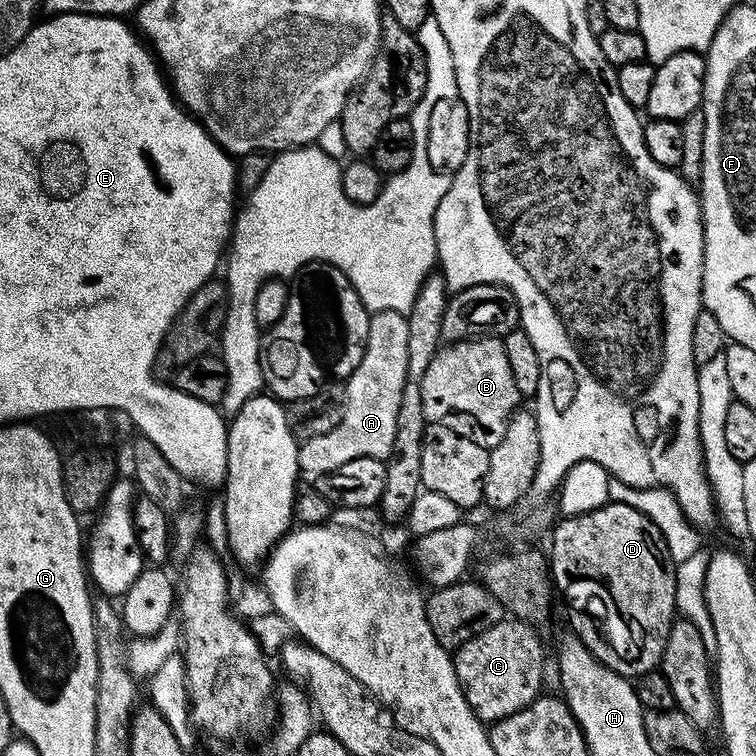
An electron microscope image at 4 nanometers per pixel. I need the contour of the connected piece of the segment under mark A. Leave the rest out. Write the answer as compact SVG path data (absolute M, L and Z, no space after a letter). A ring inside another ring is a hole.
M386 310L369 315L370 330L366 338L366 350L362 354L362 362L353 370L346 381L346 399L344 417L330 434L322 434L322 438L310 438L300 444L300 471L313 478L326 476L338 470L338 466L346 466L346 462L354 462L354 458L378 458L386 461L392 453L395 442L395 431L398 430L398 408L402 406L402 392L406 386L407 345L410 335L407 315L403 312Z

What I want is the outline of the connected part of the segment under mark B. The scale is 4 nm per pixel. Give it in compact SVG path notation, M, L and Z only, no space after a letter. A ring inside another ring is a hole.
M480 334L471 340L445 343L426 368L426 374L422 378L422 408L426 410L428 423L450 426L454 434L462 434L462 438L470 438L470 442L478 442L478 446L489 450L502 442L508 419L518 411L520 403L522 397L518 386L514 384L514 374L510 374L506 346L499 336Z

